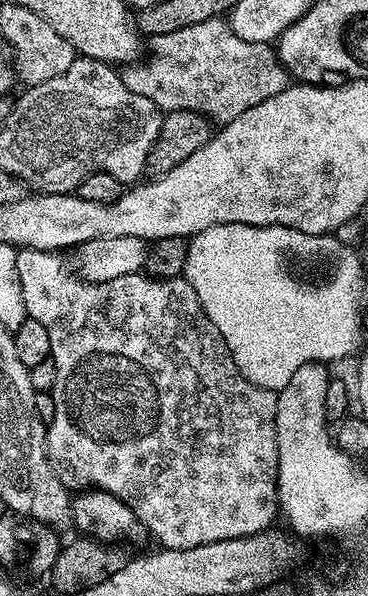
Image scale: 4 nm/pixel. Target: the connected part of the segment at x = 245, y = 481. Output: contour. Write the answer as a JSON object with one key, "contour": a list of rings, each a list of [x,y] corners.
{"contour":[[[22,248],[17,254],[17,269],[19,270],[19,286],[23,290],[23,306],[25,307],[25,315],[28,319],[35,322],[43,322],[43,326],[47,326],[47,334],[51,337],[51,359],[55,362],[55,386],[52,393],[55,398],[55,418],[47,425],[47,447],[51,453],[51,460],[58,469],[62,481],[68,482],[70,485],[78,484],[76,487],[81,490],[90,488],[101,488],[107,494],[111,494],[115,498],[119,498],[127,506],[131,506],[131,510],[139,518],[139,522],[145,528],[146,533],[150,537],[153,536],[158,540],[162,549],[174,548],[175,550],[191,550],[195,546],[203,546],[211,542],[223,542],[224,540],[234,540],[235,538],[247,538],[254,536],[260,532],[268,532],[274,527],[273,519],[279,516],[279,497],[277,495],[277,467],[279,466],[279,446],[277,445],[277,393],[260,388],[251,383],[251,381],[243,375],[237,366],[232,353],[225,345],[224,338],[219,334],[219,330],[205,316],[203,306],[199,302],[199,298],[195,294],[195,290],[184,278],[174,278],[171,280],[158,280],[148,274],[136,272],[135,274],[127,274],[123,278],[111,278],[111,282],[99,282],[92,284],[90,280],[82,278],[80,275],[74,274],[69,276],[69,268],[65,265],[65,260],[60,251],[44,252],[43,250],[35,250],[34,248]]]}

